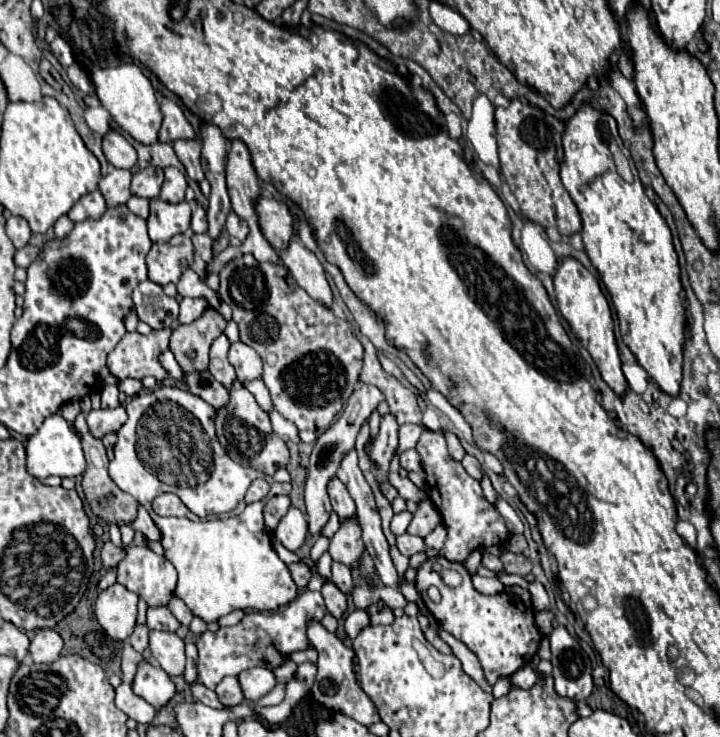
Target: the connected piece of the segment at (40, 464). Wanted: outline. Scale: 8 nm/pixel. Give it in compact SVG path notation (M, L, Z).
M52 415L26 443L26 471L36 479L46 479L50 475L58 477L78 477L86 469L86 459L80 439L68 429L68 423L60 415Z

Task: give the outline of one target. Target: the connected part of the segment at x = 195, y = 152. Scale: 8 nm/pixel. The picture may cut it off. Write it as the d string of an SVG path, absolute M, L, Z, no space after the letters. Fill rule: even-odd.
M180 139L172 143L178 159L182 161L182 165L186 167L186 173L190 179L194 181L202 181L204 179L204 171L200 167L200 143L196 139Z

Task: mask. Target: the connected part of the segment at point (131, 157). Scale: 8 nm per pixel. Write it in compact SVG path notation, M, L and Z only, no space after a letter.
M110 131L108 135L104 135L104 155L106 159L114 165L114 167L120 167L120 169L132 169L138 161L138 155L136 155L136 149L116 131Z

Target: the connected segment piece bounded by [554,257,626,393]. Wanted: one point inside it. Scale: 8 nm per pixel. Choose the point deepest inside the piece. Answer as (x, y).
(580, 301)

